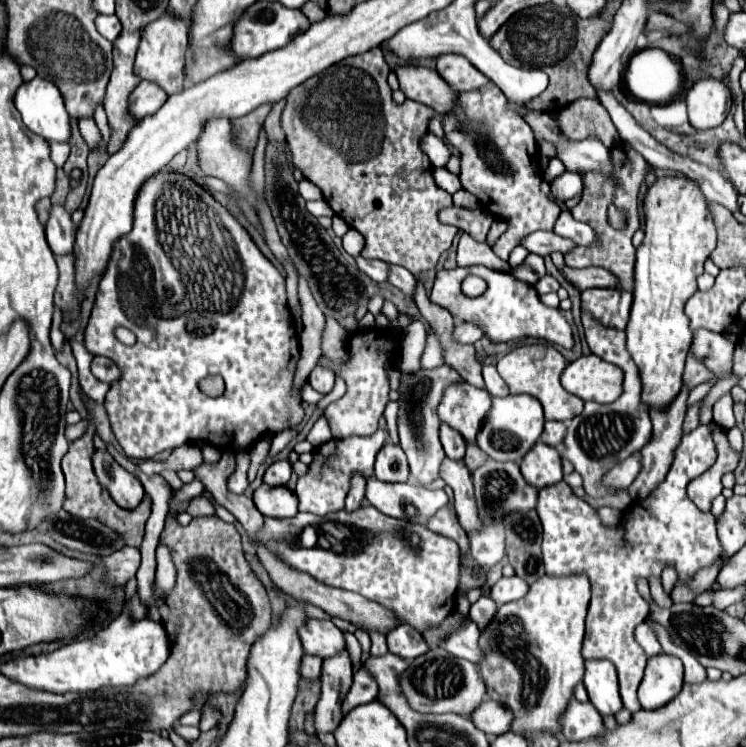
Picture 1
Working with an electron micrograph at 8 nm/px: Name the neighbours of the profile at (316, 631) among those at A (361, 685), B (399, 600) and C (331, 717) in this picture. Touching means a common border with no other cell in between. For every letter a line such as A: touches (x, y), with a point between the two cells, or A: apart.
A: apart
B: apart
C: touches (334, 654)

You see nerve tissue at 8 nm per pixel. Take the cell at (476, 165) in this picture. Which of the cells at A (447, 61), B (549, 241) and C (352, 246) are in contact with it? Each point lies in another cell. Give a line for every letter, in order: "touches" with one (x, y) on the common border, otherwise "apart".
A: touches (473, 90)
B: touches (533, 231)
C: apart

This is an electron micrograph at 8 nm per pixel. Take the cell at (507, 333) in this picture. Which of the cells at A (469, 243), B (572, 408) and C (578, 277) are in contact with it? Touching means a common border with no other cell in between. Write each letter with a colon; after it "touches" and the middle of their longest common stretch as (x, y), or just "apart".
A: touches (484, 266)
B: touches (544, 342)
C: apart

